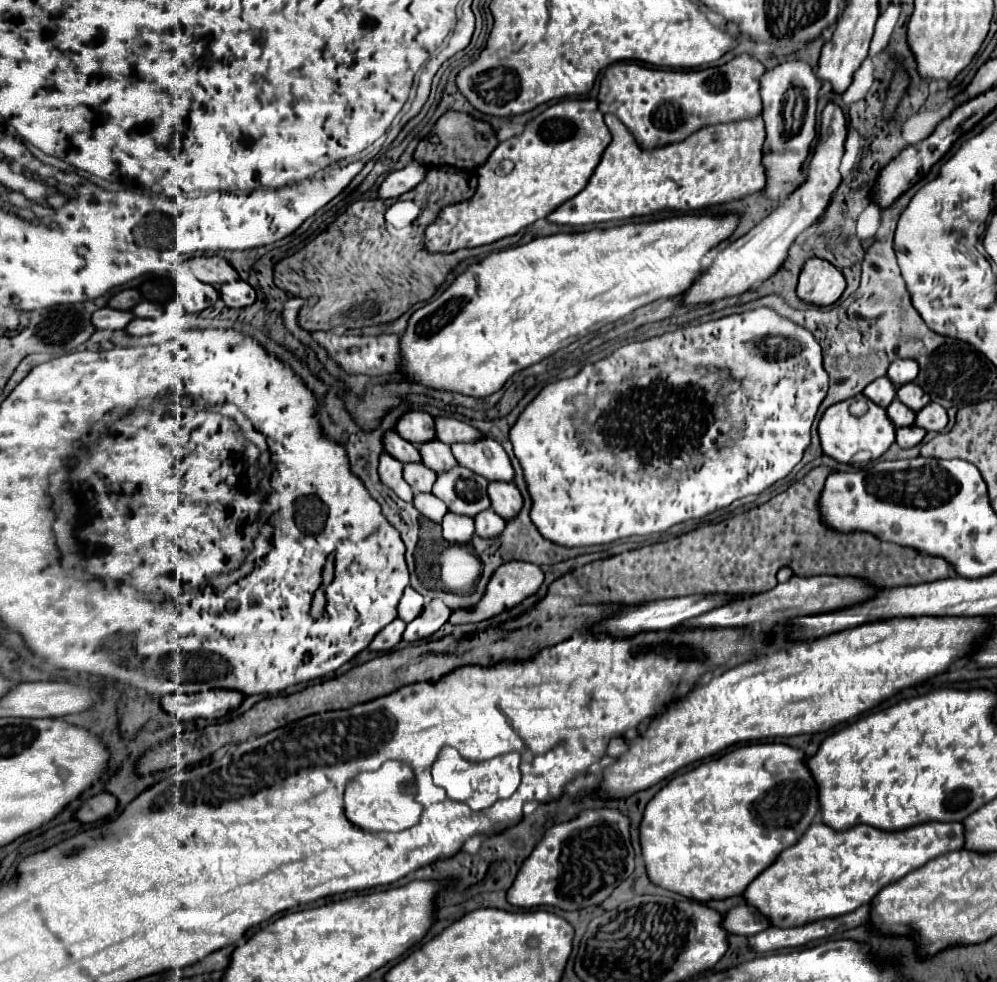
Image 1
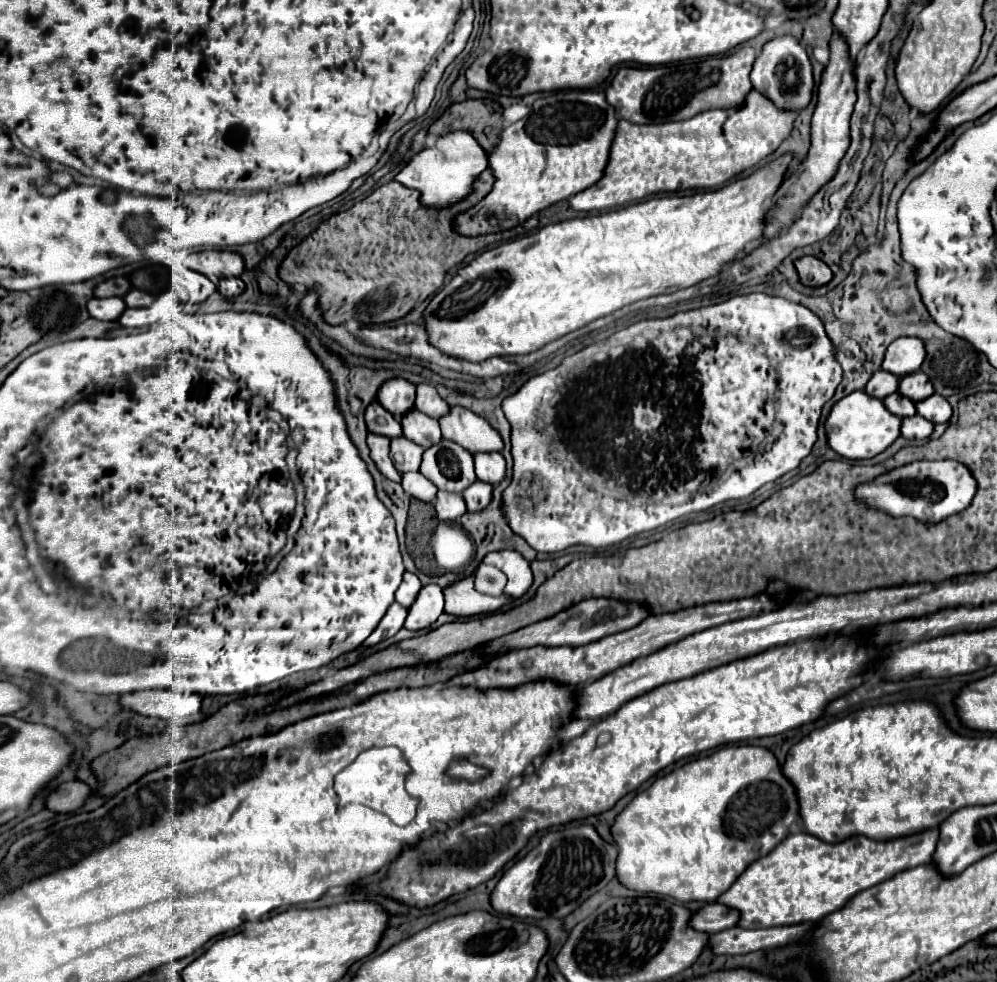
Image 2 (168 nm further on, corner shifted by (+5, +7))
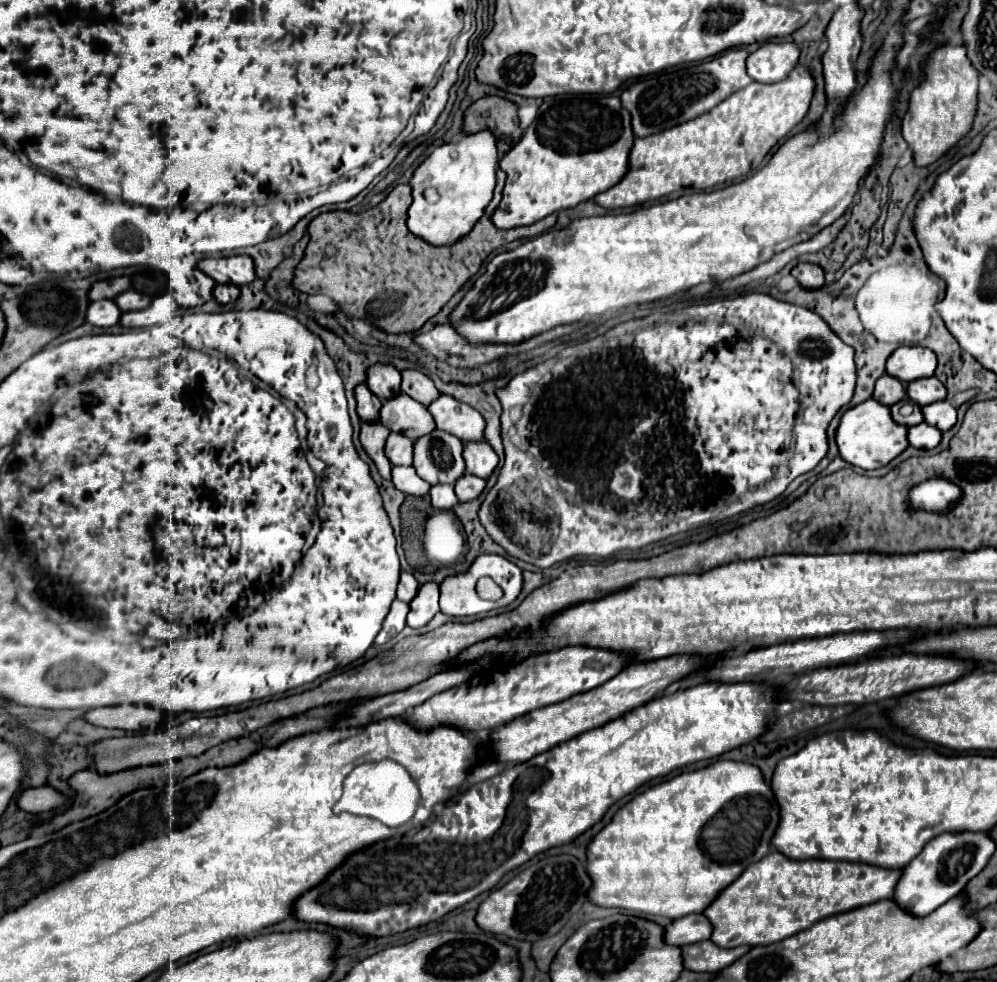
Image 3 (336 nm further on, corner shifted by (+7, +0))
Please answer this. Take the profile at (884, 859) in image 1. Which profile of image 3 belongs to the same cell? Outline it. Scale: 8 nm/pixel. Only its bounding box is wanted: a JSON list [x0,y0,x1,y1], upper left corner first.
[704,849,902,947]

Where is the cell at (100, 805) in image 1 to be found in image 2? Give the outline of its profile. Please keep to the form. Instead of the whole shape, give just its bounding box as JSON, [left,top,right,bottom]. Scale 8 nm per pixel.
[46,782,90,812]

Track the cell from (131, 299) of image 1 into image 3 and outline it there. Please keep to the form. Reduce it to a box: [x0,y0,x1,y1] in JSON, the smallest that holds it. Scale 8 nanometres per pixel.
[88,277,130,301]

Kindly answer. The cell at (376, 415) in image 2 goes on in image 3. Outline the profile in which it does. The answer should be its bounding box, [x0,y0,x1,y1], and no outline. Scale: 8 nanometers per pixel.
[356,385,382,423]

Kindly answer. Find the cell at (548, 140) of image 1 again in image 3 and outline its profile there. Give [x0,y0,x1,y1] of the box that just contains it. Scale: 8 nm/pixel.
[492,95,634,229]

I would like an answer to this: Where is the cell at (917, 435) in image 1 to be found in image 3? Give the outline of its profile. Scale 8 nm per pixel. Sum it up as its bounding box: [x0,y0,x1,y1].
[908,423,942,449]

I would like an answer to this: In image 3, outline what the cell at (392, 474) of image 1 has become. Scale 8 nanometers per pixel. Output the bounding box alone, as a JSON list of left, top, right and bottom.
[360,423,390,481]

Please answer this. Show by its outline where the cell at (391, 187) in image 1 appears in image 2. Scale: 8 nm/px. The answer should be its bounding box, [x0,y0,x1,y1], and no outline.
[396,130,488,208]

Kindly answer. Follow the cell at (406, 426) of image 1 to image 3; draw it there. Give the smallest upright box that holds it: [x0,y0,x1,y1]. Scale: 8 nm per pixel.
[368,365,400,401]

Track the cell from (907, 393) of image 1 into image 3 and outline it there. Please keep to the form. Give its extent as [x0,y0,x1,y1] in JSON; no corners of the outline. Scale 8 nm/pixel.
[906,377,946,407]

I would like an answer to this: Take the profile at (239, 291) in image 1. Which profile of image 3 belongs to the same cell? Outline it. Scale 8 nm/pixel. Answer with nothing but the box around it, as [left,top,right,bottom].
[214,285,240,305]

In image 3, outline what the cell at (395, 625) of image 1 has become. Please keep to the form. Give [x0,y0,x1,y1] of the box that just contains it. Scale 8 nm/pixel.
[374,599,410,645]

